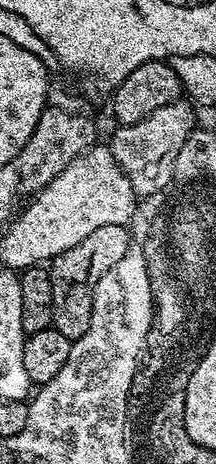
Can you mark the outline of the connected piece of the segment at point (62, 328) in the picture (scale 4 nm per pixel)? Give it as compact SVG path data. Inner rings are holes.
M124 226L97 227L93 235L81 239L77 247L69 247L69 251L50 262L49 272L53 283L53 319L52 326L61 335L72 339L85 335L89 331L89 307L91 295L95 291L95 284L132 248L133 242L130 232Z

